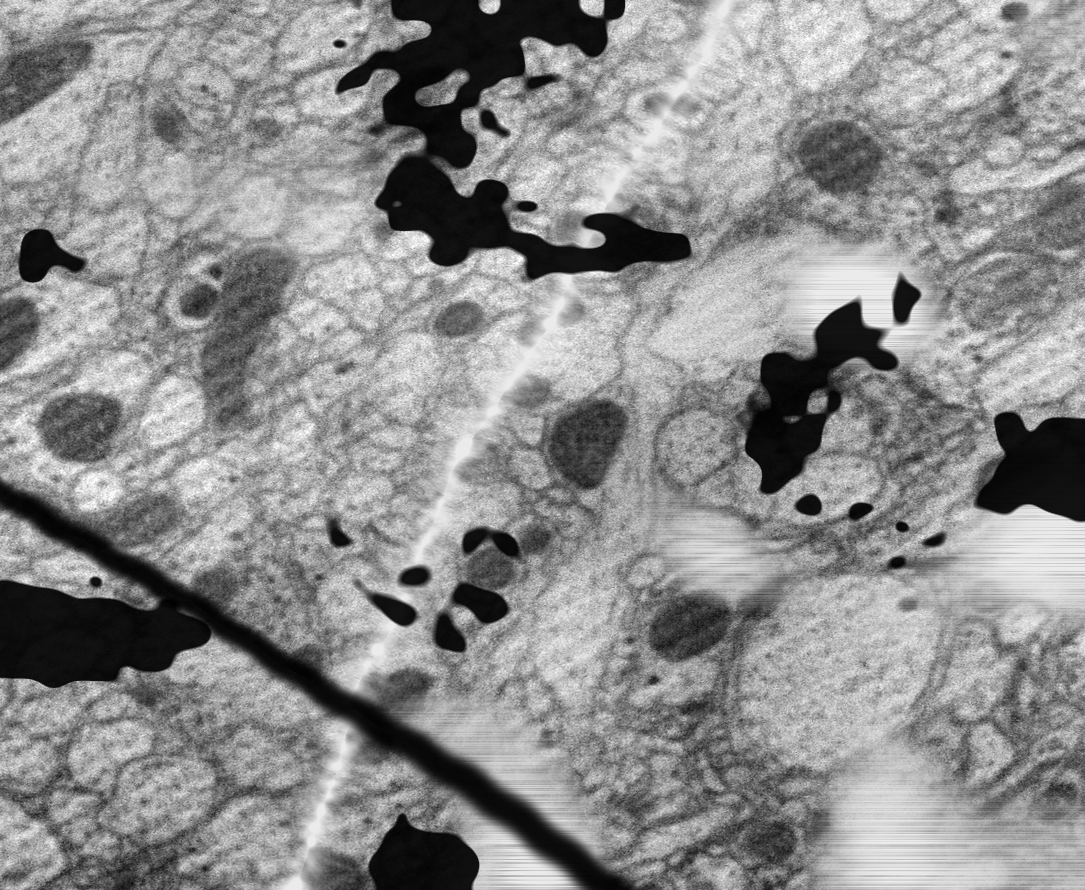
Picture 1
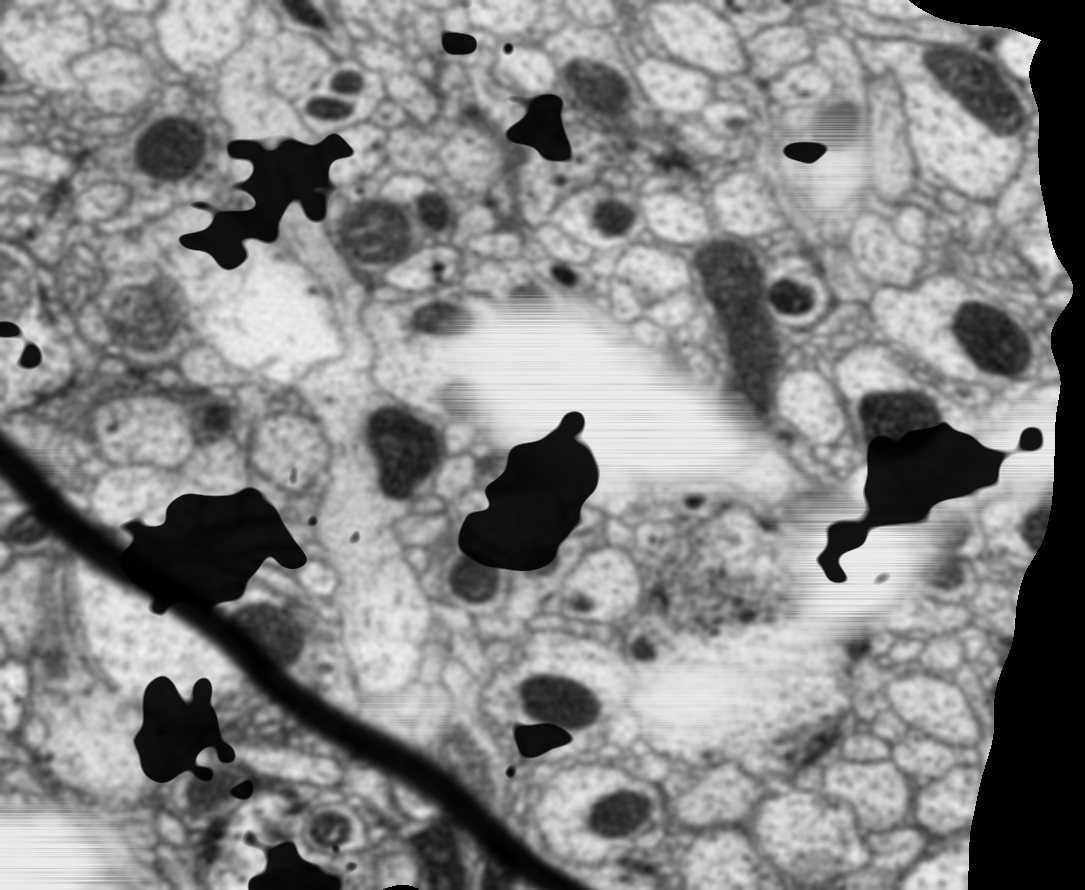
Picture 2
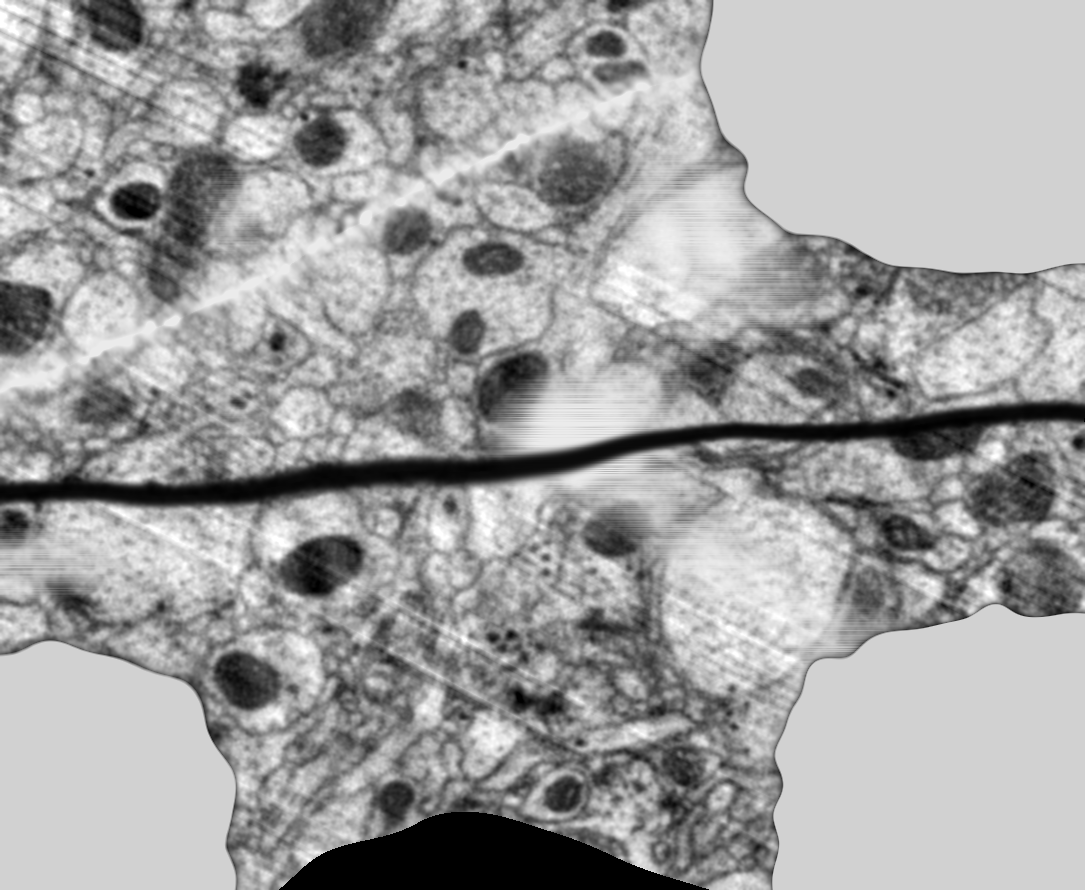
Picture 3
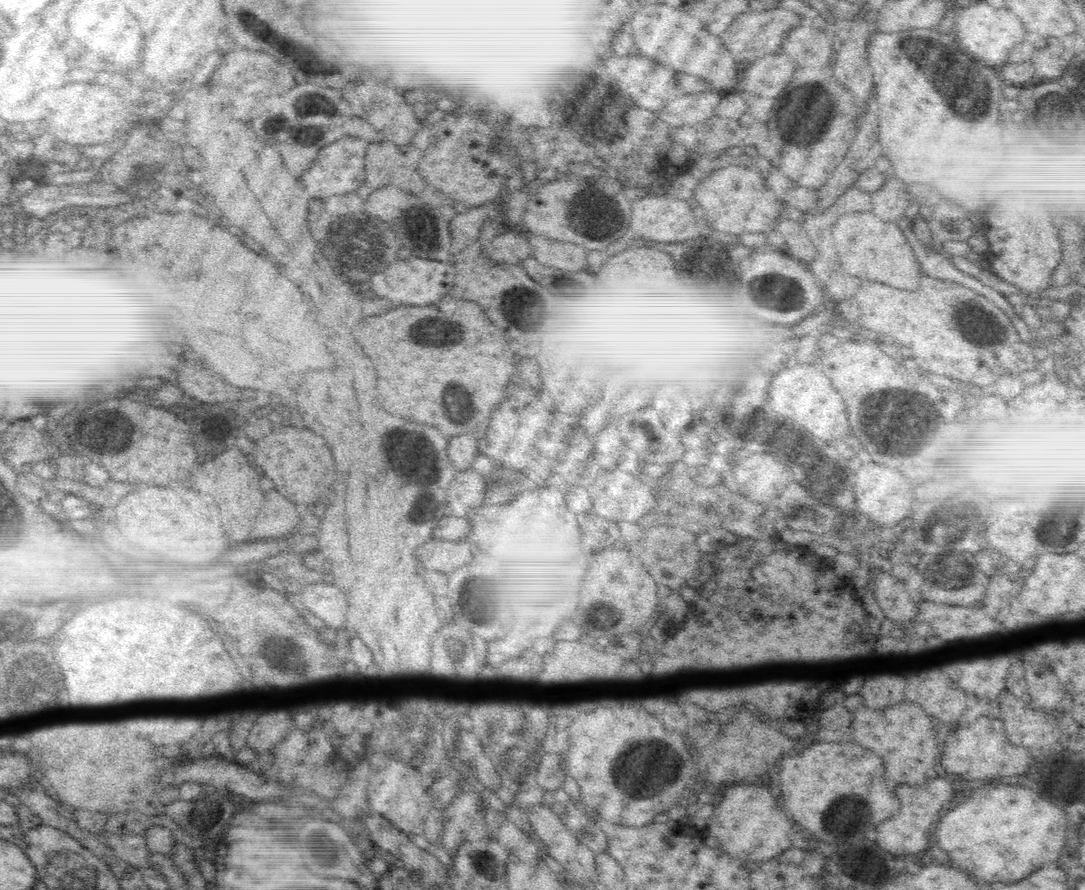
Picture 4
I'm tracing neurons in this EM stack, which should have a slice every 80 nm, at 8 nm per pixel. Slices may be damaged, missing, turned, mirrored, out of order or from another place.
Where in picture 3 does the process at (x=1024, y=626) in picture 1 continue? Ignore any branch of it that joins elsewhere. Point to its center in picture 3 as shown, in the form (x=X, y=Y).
(x=948, y=554)

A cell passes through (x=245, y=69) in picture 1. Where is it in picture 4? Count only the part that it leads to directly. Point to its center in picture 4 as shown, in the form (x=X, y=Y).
(x=750, y=35)

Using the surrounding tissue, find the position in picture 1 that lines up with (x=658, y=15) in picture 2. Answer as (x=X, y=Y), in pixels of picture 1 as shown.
(x=354, y=21)

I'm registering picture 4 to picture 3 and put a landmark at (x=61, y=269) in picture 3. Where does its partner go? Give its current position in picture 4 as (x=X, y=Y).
(x=845, y=366)

